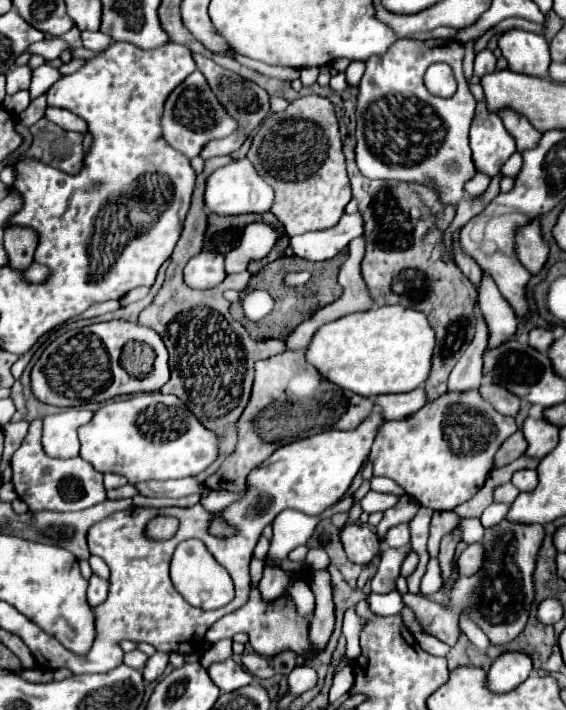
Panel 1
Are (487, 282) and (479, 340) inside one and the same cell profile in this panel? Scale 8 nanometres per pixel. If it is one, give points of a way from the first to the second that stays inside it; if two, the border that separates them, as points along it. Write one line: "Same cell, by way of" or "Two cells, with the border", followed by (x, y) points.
Two cells, with the border (477, 305), (481, 310), (482, 316), (485, 318), (485, 323), (488, 329), (488, 343), (485, 349), (486, 352)

